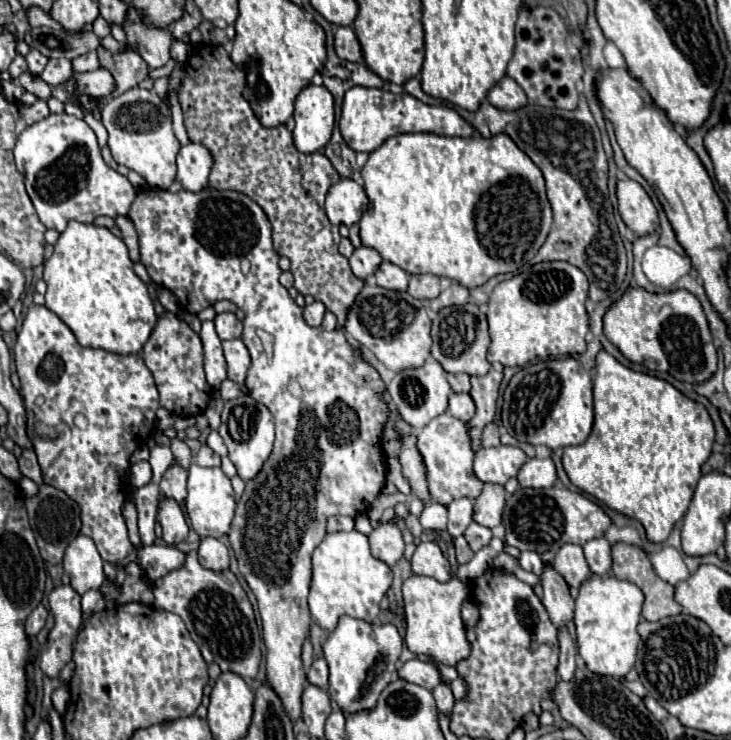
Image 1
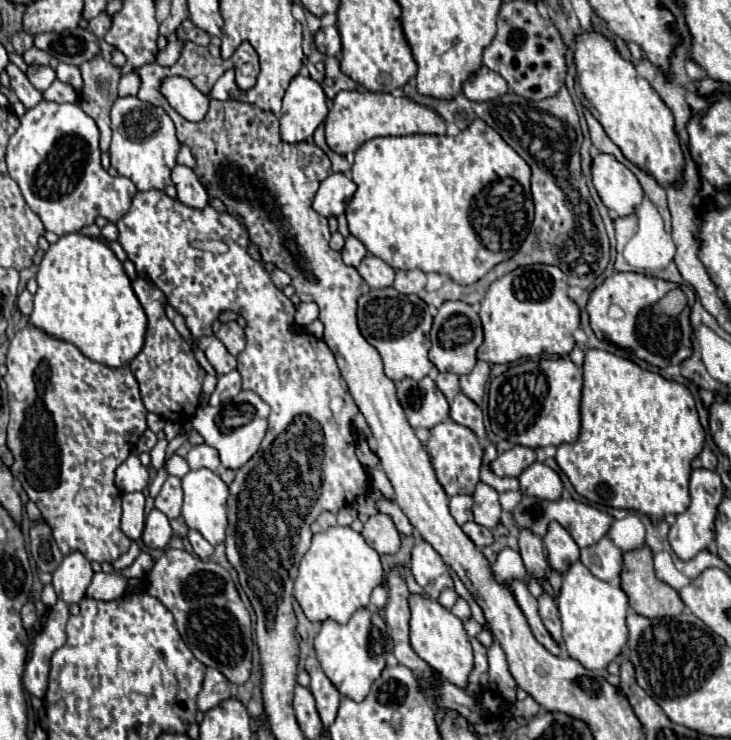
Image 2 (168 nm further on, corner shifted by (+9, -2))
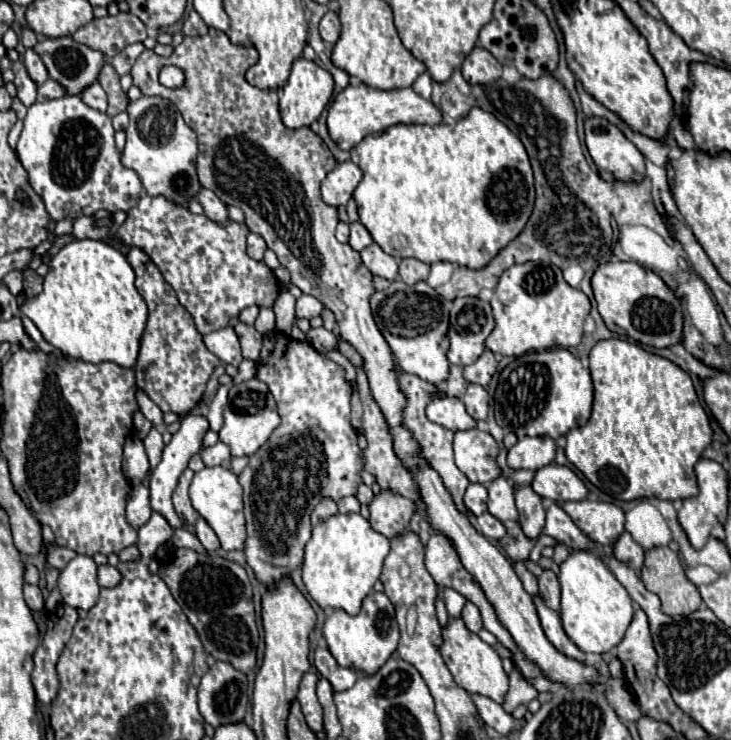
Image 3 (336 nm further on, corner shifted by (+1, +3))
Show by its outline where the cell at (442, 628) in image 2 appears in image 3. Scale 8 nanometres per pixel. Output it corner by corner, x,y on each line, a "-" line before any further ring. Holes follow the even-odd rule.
449,619
447,629
443,629
441,653
445,657
445,663
455,679
455,683
459,687
463,687
469,695
483,695
483,697
493,699
499,705
505,701
505,695
509,689
509,677
503,671
501,657
497,655
497,651
491,645
483,643
479,639
479,635
471,633
461,619

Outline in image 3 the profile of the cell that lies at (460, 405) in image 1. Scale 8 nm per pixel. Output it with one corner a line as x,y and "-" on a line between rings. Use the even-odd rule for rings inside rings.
471,383
467,387
467,393
463,395
463,403
467,407
467,413
477,419
477,421
485,421
487,419
487,411
489,411
490,395
481,385

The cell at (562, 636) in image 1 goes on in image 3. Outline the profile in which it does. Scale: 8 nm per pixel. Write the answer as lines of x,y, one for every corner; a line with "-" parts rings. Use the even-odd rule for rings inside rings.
543,569
543,573
539,575
539,593
547,607
559,611
559,601
561,601
559,599
559,581
551,569

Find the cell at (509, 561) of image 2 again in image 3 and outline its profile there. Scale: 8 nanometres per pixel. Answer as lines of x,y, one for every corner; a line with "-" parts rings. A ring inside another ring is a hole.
517,561
517,563
515,563
515,573
517,573
517,577
521,579
523,589
525,589
531,597
535,597
535,595
539,593
539,589
537,589
537,577
531,575
531,573
525,569
523,561

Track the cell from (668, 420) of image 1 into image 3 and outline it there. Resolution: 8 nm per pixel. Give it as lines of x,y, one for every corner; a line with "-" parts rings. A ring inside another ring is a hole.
621,339
599,341
589,353
589,365
595,385
593,413
583,427
575,427
567,433
567,459
597,489
613,495
619,501
651,497
675,501
695,497
697,479
693,473
693,465
699,461
703,449
711,443
713,431
709,425
709,417
697,399
691,377
669,359

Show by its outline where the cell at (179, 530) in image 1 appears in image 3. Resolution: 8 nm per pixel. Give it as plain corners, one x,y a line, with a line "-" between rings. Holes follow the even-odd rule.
153,513
151,519
137,529
137,549
141,553
141,559
145,563
151,561
151,557
155,555
157,547
165,545
173,535
173,529
169,527
169,523
159,515
159,513

